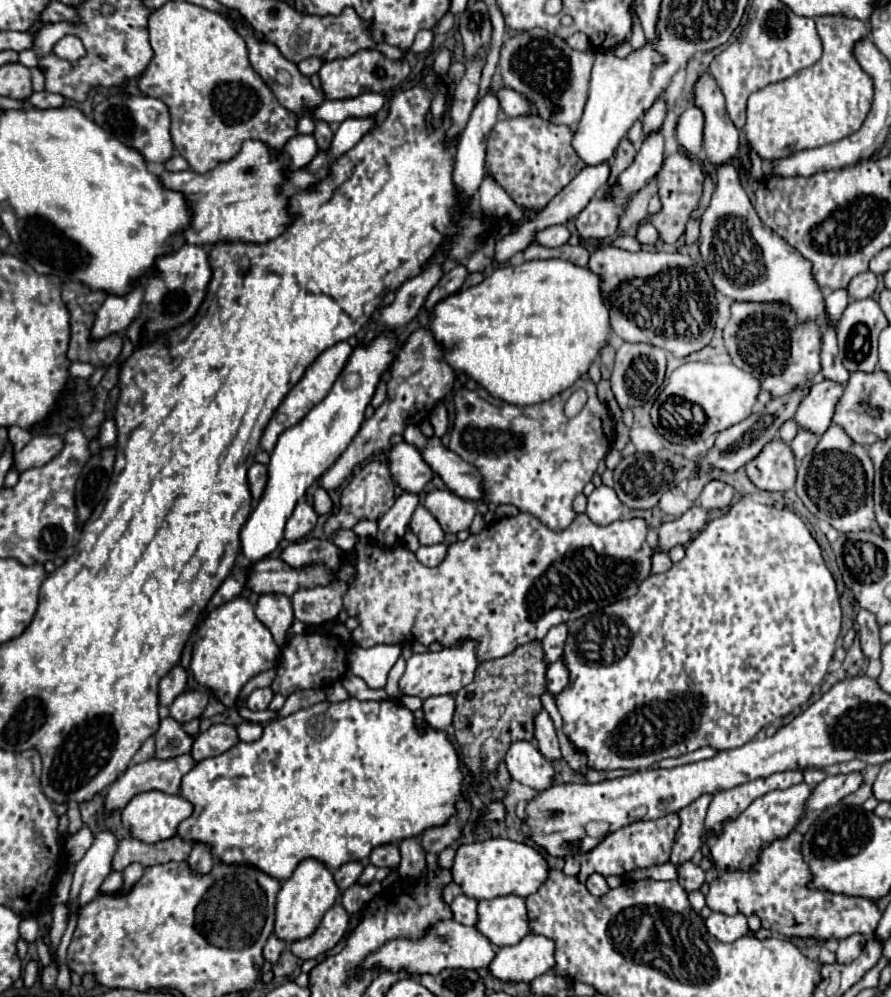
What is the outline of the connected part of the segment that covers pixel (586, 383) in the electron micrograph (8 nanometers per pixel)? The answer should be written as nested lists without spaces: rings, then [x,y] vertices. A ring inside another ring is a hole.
[[[579,379],[573,387],[555,395],[553,399],[537,405],[529,405],[527,415],[525,415],[525,407],[519,407],[519,405],[511,405],[505,401],[487,401],[483,397],[477,397],[473,403],[469,403],[469,395],[457,393],[455,423],[449,435],[449,449],[481,471],[485,479],[487,501],[491,503],[491,507],[511,503],[519,511],[527,511],[535,515],[551,531],[563,531],[575,519],[575,511],[571,507],[573,499],[591,481],[599,461],[611,449],[611,441],[613,441],[613,421],[607,405],[603,405],[597,399],[595,385],[589,379]],[[577,389],[585,389],[589,399],[583,411],[577,417],[569,419],[563,413],[563,405],[569,399],[569,395]]]

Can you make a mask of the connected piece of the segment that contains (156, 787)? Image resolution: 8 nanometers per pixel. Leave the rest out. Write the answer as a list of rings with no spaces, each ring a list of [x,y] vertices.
[[[191,753],[173,759],[149,759],[145,763],[133,765],[119,777],[107,797],[105,809],[123,809],[135,795],[147,791],[163,791],[167,795],[177,795],[181,789],[181,779],[195,767]]]

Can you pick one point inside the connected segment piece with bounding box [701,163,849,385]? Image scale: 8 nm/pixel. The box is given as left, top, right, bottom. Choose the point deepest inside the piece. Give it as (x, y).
(747, 262)

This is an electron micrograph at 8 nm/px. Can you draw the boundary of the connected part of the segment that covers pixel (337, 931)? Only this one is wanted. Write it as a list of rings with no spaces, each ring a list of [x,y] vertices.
[[[337,901],[323,917],[319,929],[303,939],[303,941],[295,941],[291,943],[291,951],[295,957],[307,961],[307,959],[315,959],[319,955],[323,955],[325,951],[333,949],[339,939],[345,935],[347,931],[347,923],[349,923],[349,913],[345,911],[345,907],[341,905],[341,901]]]

